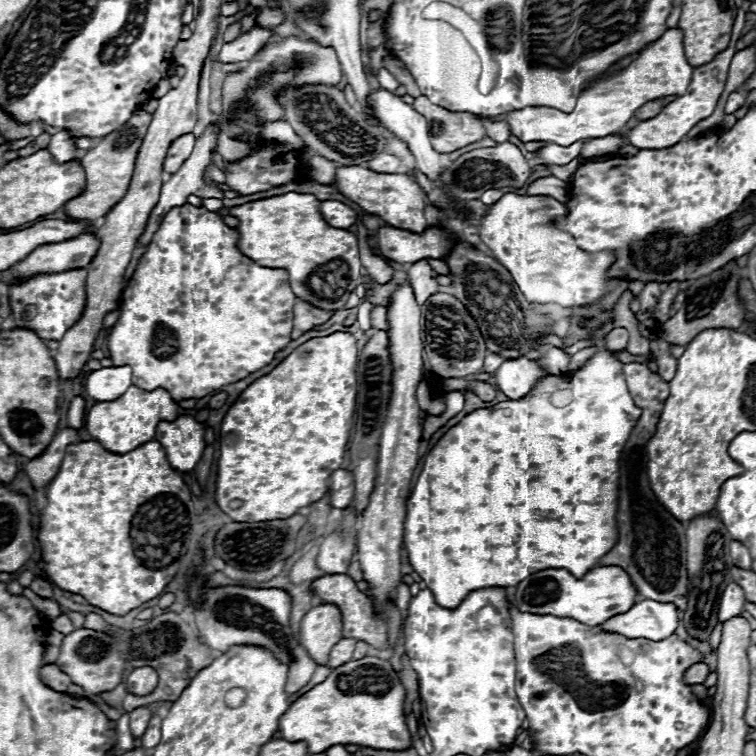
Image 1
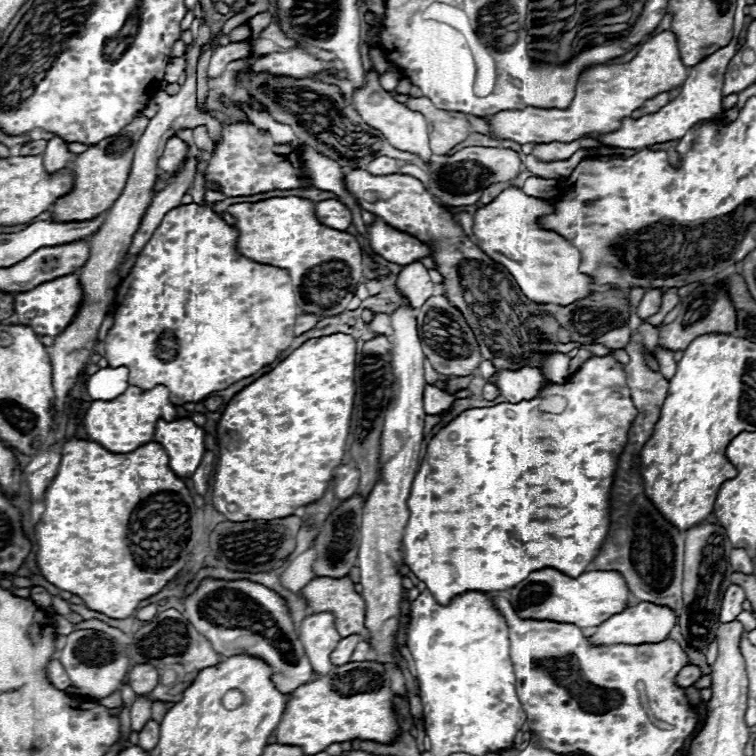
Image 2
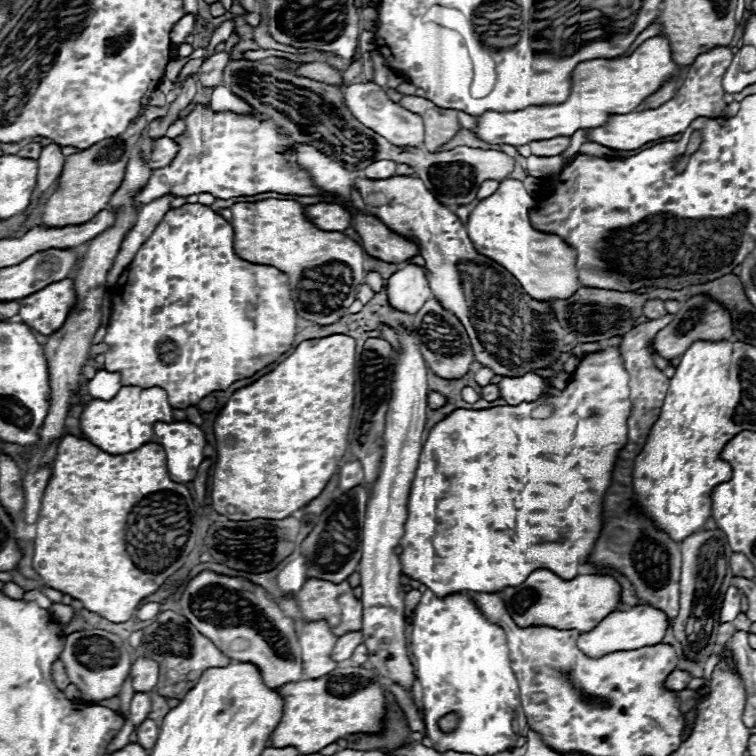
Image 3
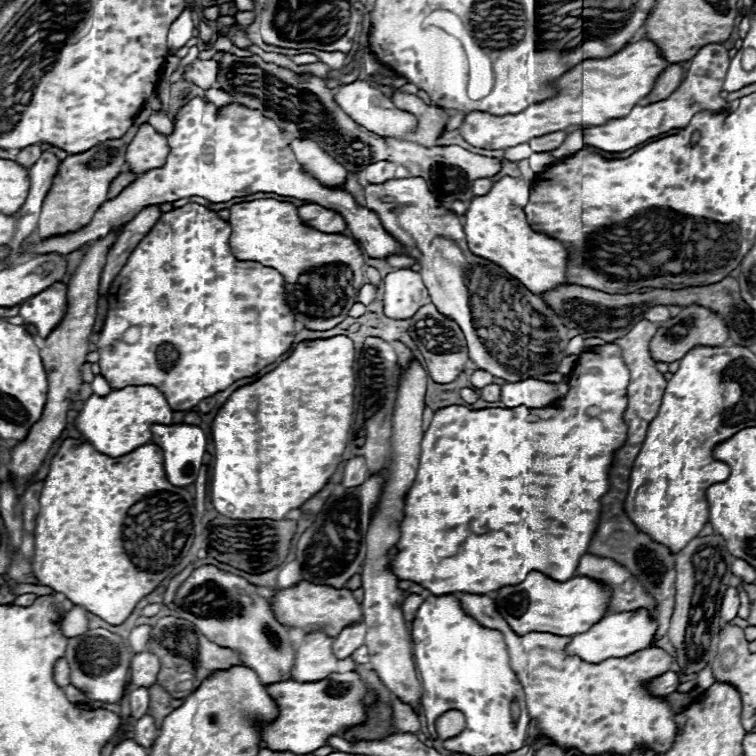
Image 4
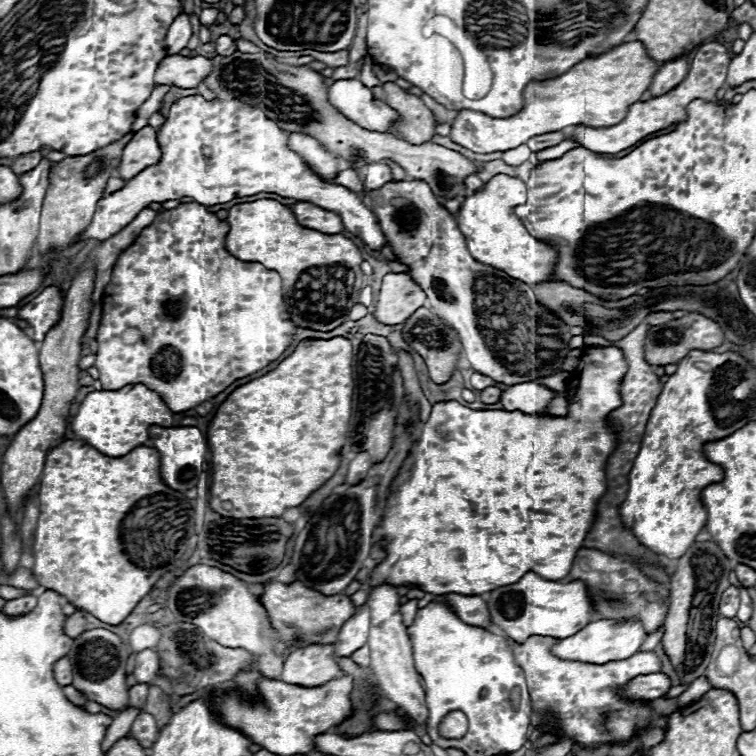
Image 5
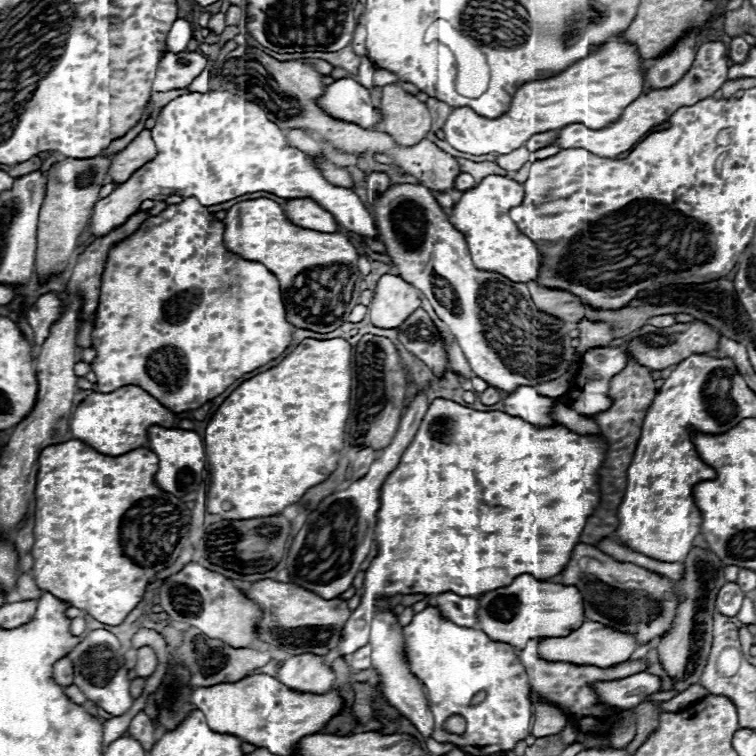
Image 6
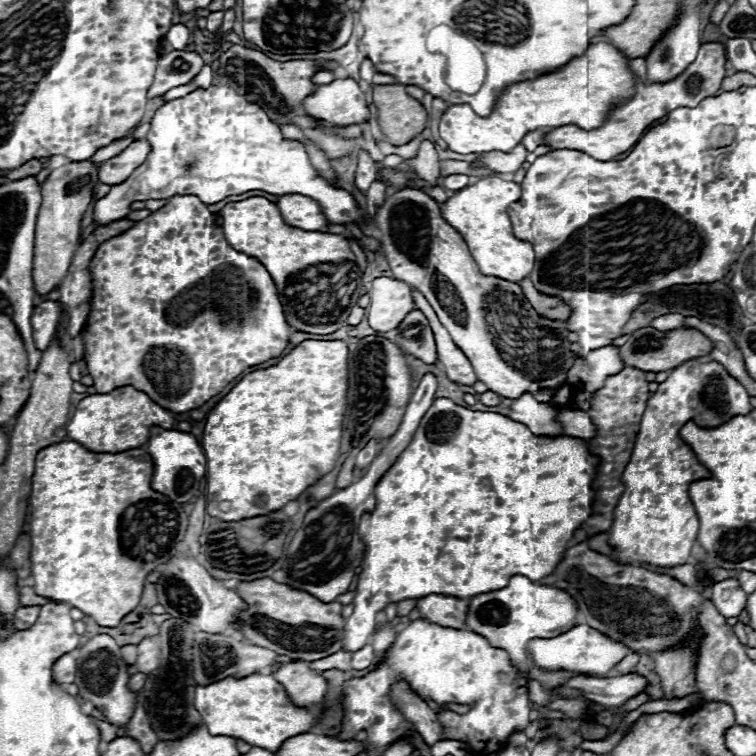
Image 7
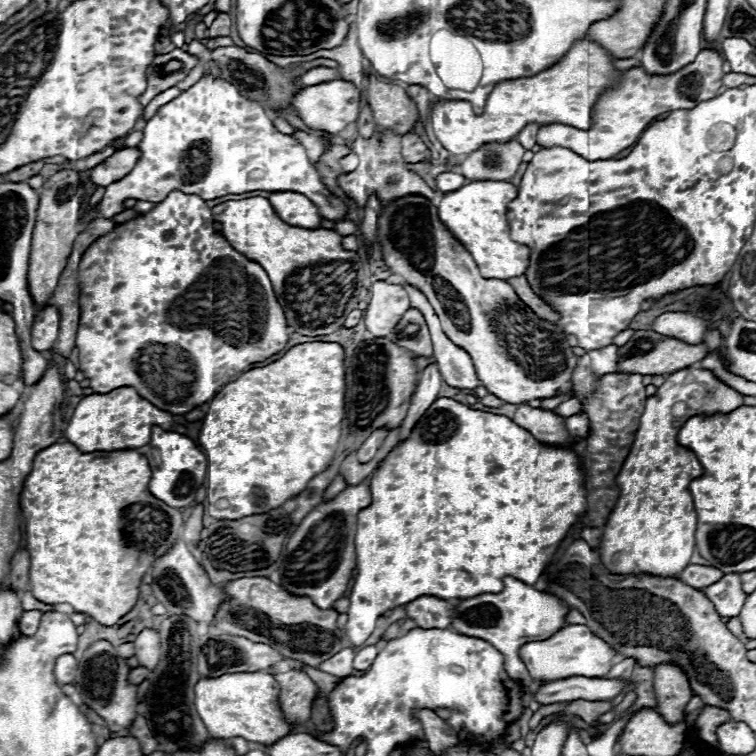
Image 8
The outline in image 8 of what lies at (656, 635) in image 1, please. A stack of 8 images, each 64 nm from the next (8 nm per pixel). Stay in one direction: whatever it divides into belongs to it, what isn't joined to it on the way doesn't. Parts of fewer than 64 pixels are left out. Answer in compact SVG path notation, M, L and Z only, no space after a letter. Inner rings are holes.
M570 624L556 632L552 638L534 640L520 648L520 658L524 660L532 680L538 682L552 682L570 676L588 676L588 678L604 678L610 672L612 660L616 658L616 650L598 638L588 626L584 624Z

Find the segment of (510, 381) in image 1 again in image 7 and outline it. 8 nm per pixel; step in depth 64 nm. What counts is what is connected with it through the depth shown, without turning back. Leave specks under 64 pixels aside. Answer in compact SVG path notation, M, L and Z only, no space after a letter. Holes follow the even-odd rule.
M530 392L512 400L508 416L526 424L536 436L558 436L562 434L562 424L556 420L556 406L550 402L536 402Z

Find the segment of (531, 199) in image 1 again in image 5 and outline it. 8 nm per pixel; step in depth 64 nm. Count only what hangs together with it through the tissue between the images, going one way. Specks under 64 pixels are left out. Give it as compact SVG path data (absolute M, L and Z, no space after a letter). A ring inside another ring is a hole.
M498 174L486 182L482 192L476 192L464 200L460 212L456 214L456 220L474 260L480 260L482 264L492 264L508 276L534 286L552 280L558 252L550 244L530 236L522 220L514 214L514 208L524 202L526 182L522 182L520 178Z

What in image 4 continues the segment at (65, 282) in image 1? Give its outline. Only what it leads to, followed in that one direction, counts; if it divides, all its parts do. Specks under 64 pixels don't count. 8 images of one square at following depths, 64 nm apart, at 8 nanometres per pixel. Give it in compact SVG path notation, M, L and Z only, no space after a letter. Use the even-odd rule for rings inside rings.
M56 282L20 304L20 316L26 324L36 328L40 338L46 338L62 322L68 308L66 292L68 286L64 282Z

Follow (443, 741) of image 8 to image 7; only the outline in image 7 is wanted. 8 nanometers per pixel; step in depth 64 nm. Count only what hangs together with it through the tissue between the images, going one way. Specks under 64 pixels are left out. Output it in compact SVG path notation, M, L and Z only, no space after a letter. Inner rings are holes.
M400 680L390 690L394 706L398 706L404 718L420 732L424 742L432 746L434 742L442 740L442 724L436 718L436 712L416 694L412 692L406 680Z

